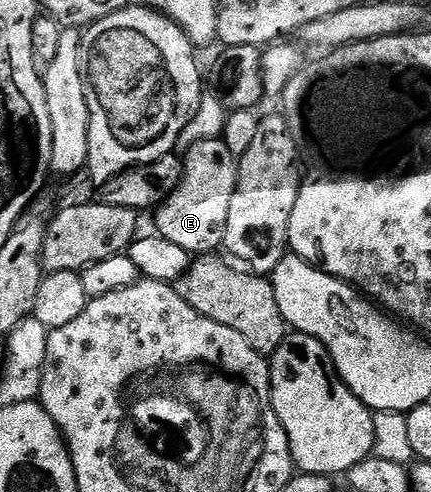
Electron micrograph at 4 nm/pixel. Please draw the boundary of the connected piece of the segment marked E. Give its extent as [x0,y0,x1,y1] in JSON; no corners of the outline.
[154,139,239,254]

